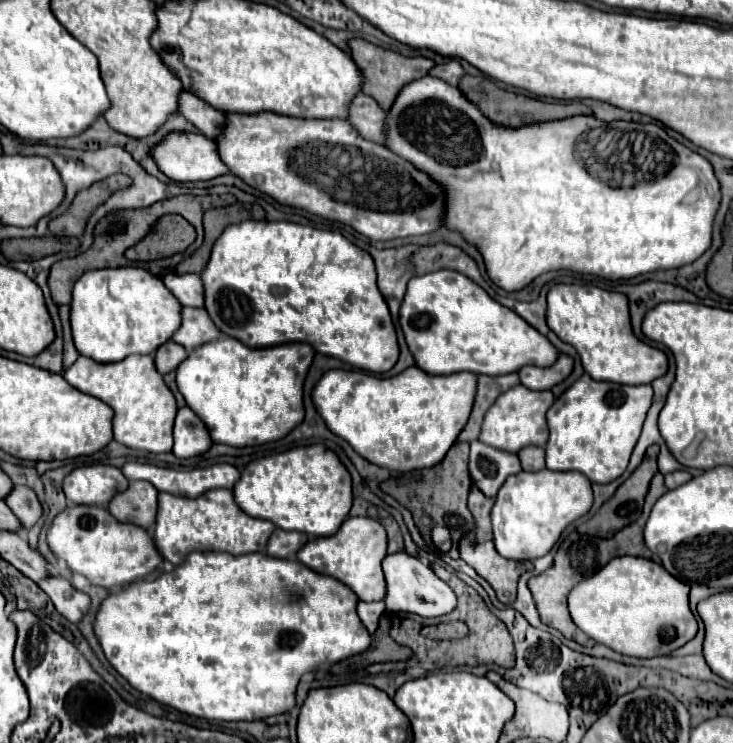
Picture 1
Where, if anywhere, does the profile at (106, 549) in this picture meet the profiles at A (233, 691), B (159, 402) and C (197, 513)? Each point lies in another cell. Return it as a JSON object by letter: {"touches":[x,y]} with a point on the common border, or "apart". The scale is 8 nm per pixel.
{"A":{"touches":[127,584]},"B":"apart","C":{"touches":[155,546]}}

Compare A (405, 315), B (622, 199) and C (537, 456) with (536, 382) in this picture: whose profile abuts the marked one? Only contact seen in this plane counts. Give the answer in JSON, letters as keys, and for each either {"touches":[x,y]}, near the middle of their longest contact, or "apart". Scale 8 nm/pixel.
{"A":{"touches":[538,365]},"B":"apart","C":"apart"}

